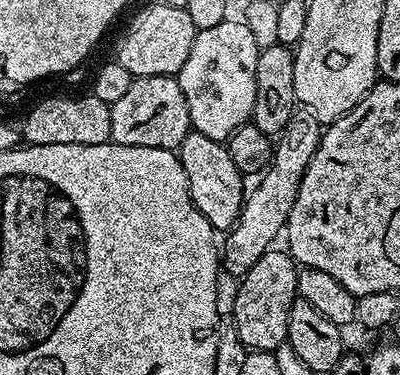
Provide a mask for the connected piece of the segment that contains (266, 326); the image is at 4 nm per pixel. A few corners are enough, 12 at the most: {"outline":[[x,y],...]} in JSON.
{"outline":[[271,249],[240,276],[233,323],[249,351],[287,340],[299,264]]}

